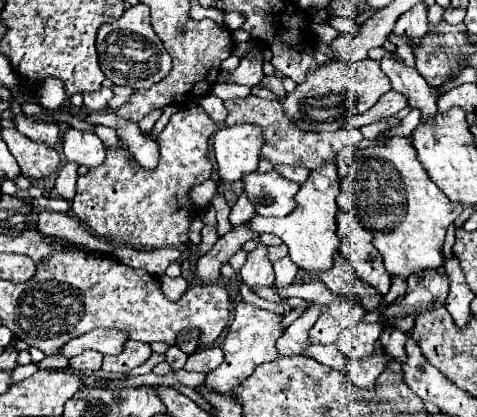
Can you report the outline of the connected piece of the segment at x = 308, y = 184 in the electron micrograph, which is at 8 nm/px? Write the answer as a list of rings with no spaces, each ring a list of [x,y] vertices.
[[[329,161],[327,167],[311,171],[309,179],[301,185],[299,193],[295,195],[297,209],[291,215],[281,217],[281,219],[269,219],[269,217],[255,215],[249,221],[249,229],[255,233],[273,233],[281,237],[281,241],[289,247],[291,261],[299,269],[319,277],[323,271],[329,271],[333,267],[333,259],[339,253],[339,237],[335,233],[335,217],[339,211],[337,197],[339,197],[337,161]]]

